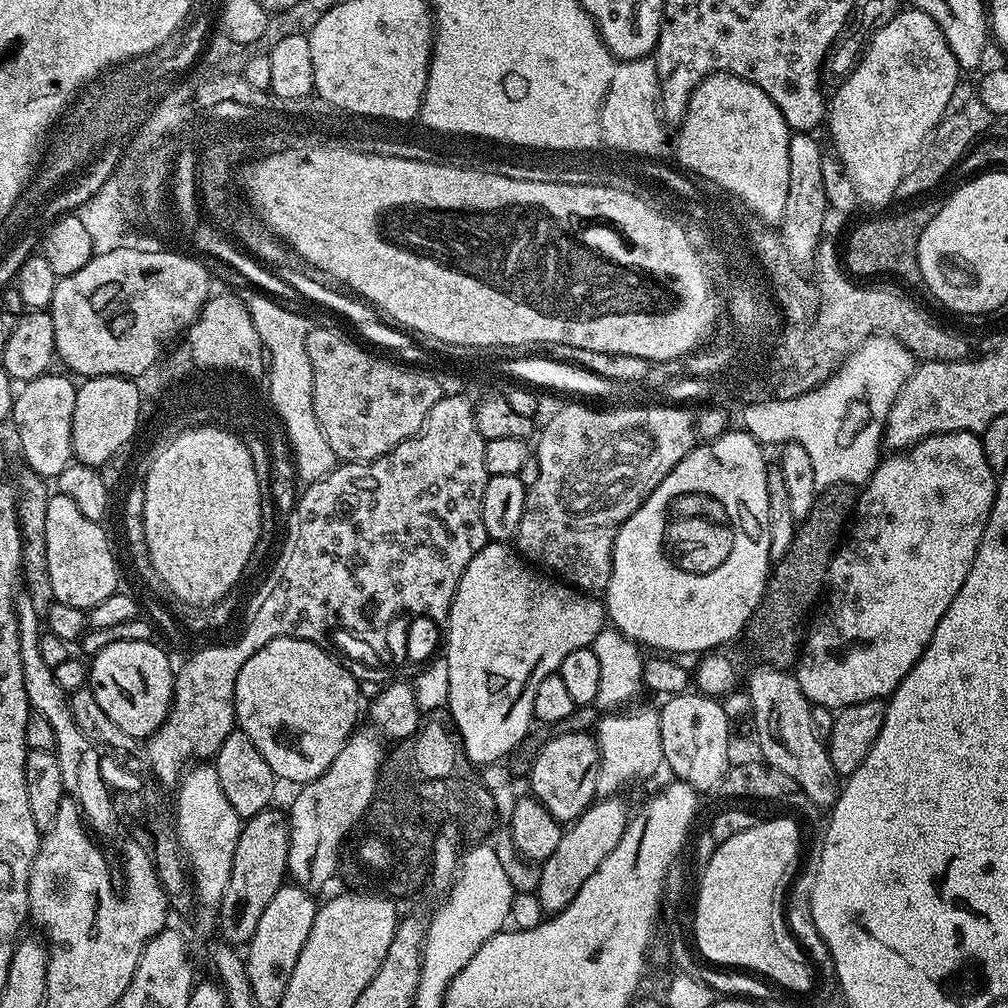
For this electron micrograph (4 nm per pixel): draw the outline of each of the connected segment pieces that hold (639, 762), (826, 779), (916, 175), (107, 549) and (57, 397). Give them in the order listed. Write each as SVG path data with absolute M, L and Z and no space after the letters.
M642 708L632 716L603 715L596 725L596 737L600 750L596 800L615 796L624 782L638 776L650 776L663 767L660 715L655 709Z
M758 664L748 678L746 691L750 700L750 718L754 720L761 759L794 779L801 795L804 794L816 807L831 809L840 796L842 782L834 770L833 763L830 762L827 745L818 740L813 733L810 718L811 704L802 694L795 675L771 665Z
M968 82L958 85L954 94L950 94L950 102L944 111L944 117L936 125L936 131L932 133L919 157L919 159L921 158L920 165L916 169L913 167L911 170L905 171L896 191L897 197L916 196L919 192L934 187L955 164L957 167L963 161L969 149L987 133L984 131L991 124L994 124L994 117L990 114L990 110L986 110L986 106L982 106L982 100L978 98L975 87L971 83L968 85Z
M59 494L49 495L46 506L46 566L50 566L50 586L54 586L56 603L91 610L98 602L106 602L118 590L120 572L116 569L116 556L112 544L104 533L103 523L86 518L71 498Z
M45 374L27 381L23 385L22 390L19 389L15 393L13 402L13 412L11 423L16 423L16 436L20 439L20 452L24 455L27 471L36 472L45 478L55 478L58 474L62 474L62 470L67 464L73 463L72 454L72 423L74 422L74 398L76 397L77 385L71 384L67 380L69 377L52 376L53 374Z

